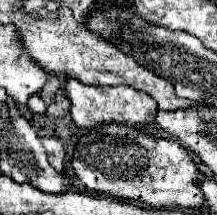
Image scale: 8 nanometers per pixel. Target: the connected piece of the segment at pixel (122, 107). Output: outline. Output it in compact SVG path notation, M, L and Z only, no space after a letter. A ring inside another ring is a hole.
M66 77L66 97L70 99L70 115L78 127L96 127L102 123L152 123L156 113L156 101L146 93L140 93L132 87L118 85L118 87L86 87L74 77ZM108 91L108 101L104 97ZM112 95L112 97L110 97Z

